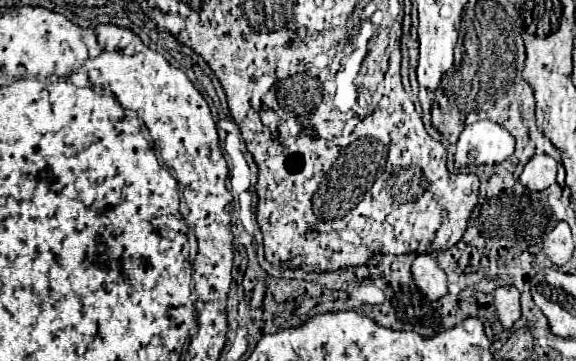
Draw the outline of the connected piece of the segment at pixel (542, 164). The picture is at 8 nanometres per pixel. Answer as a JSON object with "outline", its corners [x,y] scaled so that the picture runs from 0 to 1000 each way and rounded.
{"outline":[[[950,427],[925,432],[905,482],[905,510],[918,526],[946,526],[965,501],[967,446]]]}

